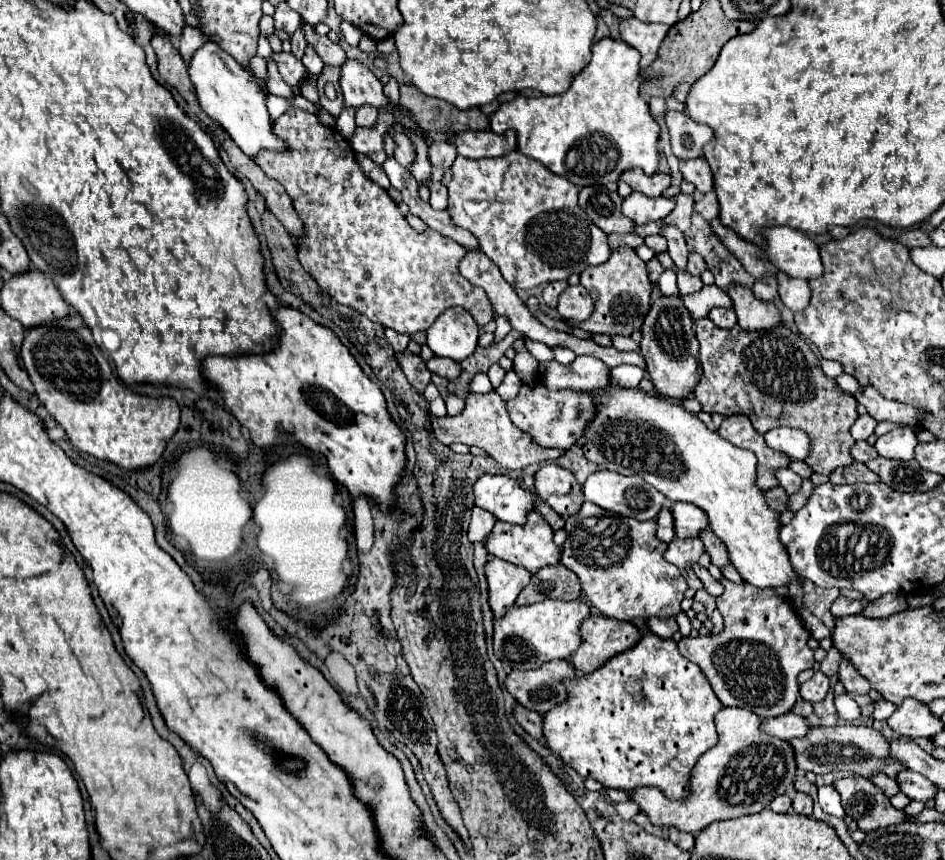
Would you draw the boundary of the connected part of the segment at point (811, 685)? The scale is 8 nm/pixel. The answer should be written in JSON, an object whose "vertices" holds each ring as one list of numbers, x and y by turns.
{"vertices":[[817,671,809,681,801,685,801,697,805,701,823,701,825,693,829,691,829,677]]}

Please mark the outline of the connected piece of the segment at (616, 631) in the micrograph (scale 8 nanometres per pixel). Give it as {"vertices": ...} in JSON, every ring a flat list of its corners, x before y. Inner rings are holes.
{"vertices":[[591,615,581,625,581,647,571,655,571,663,579,673,593,673,607,659,629,651,639,643,641,633,633,623,611,619,605,615]]}

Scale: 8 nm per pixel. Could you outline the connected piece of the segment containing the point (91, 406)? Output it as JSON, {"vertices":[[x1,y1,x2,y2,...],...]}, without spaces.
{"vertices":[[71,315,65,323,49,323,49,327,27,331,21,359,39,401,65,429,67,439,99,461,109,461,123,471,149,469,159,461,167,441,179,427,177,401,139,395,115,379,109,361,79,315]]}

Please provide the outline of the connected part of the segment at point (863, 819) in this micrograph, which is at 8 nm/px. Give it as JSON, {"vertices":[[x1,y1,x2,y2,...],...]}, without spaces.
{"vertices":[[855,775,833,781,833,787,843,799,845,813,857,821,859,829,873,831,877,827,887,827,893,823,903,823,905,815,889,803,883,791,867,777]]}

